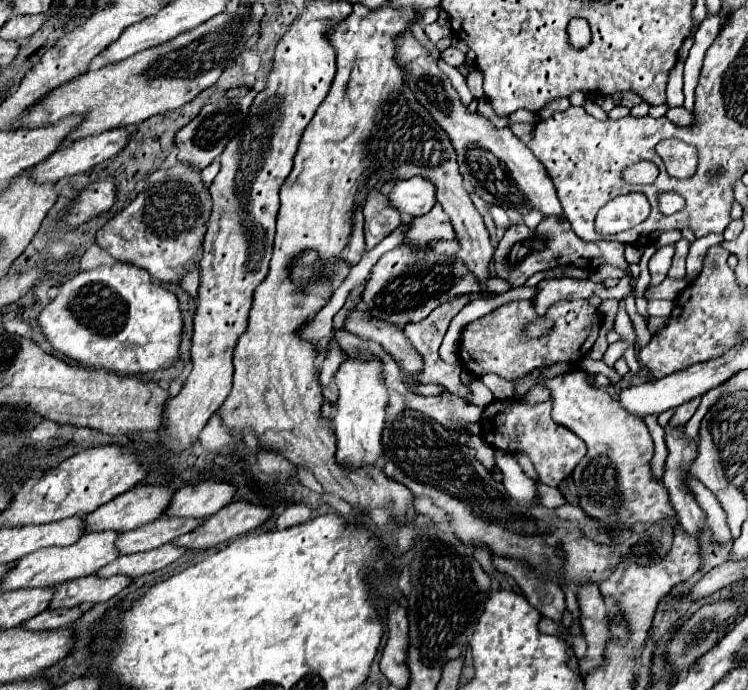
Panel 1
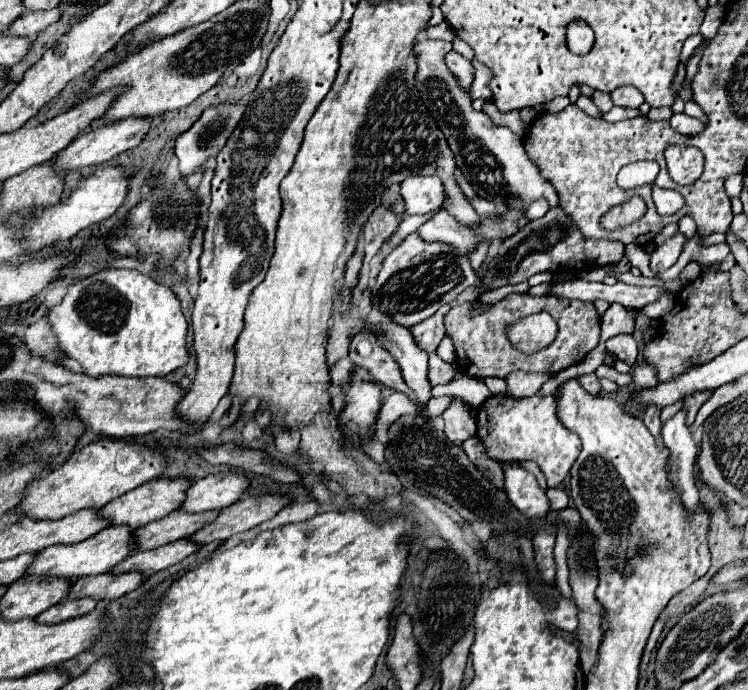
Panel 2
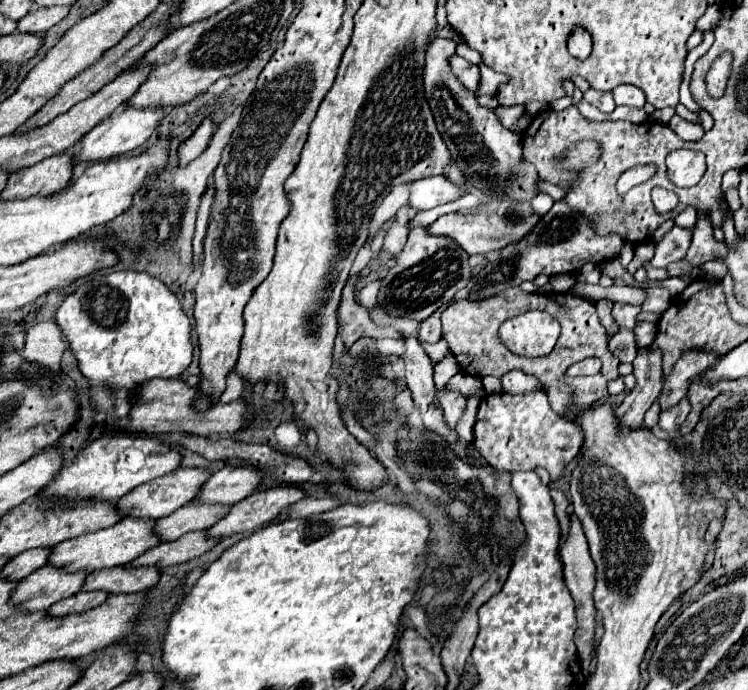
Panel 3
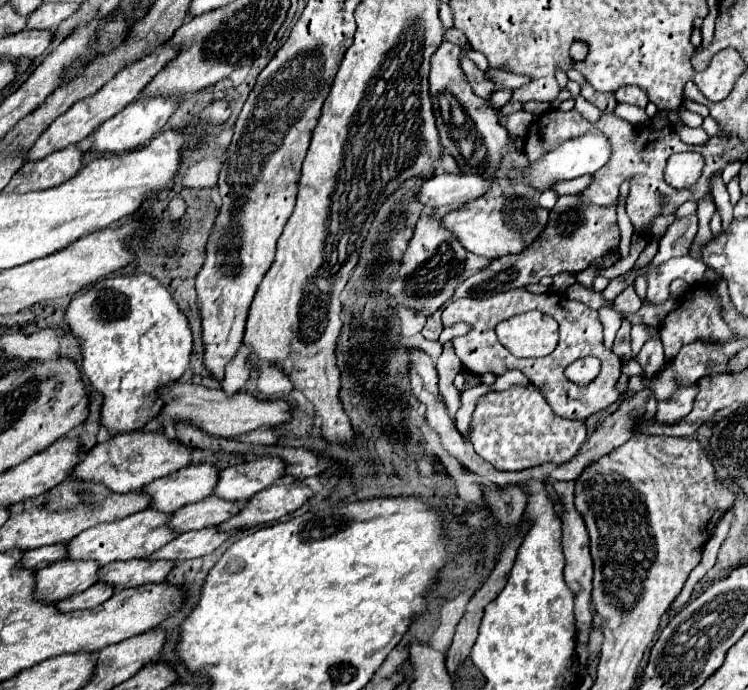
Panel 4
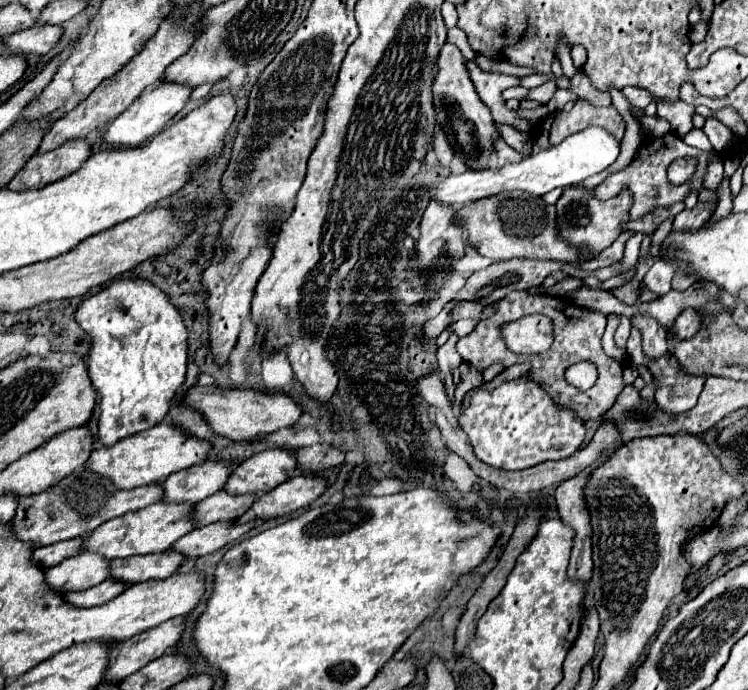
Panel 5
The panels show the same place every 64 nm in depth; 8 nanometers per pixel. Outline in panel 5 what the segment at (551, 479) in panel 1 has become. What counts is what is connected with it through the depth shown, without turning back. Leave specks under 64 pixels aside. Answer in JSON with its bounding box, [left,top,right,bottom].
[458,374,586,470]

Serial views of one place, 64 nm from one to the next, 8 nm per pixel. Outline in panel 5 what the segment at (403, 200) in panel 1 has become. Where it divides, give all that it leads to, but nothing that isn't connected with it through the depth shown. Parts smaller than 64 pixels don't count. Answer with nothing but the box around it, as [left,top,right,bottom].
[434,126,620,208]

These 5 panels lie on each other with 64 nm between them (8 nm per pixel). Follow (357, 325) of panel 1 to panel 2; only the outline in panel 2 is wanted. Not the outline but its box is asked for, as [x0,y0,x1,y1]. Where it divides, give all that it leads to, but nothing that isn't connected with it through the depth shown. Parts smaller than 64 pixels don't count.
[382,324,432,408]

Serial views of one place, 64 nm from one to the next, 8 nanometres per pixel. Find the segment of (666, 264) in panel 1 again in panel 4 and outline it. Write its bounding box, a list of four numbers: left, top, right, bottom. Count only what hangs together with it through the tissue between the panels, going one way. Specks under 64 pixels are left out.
[652,216,698,266]

